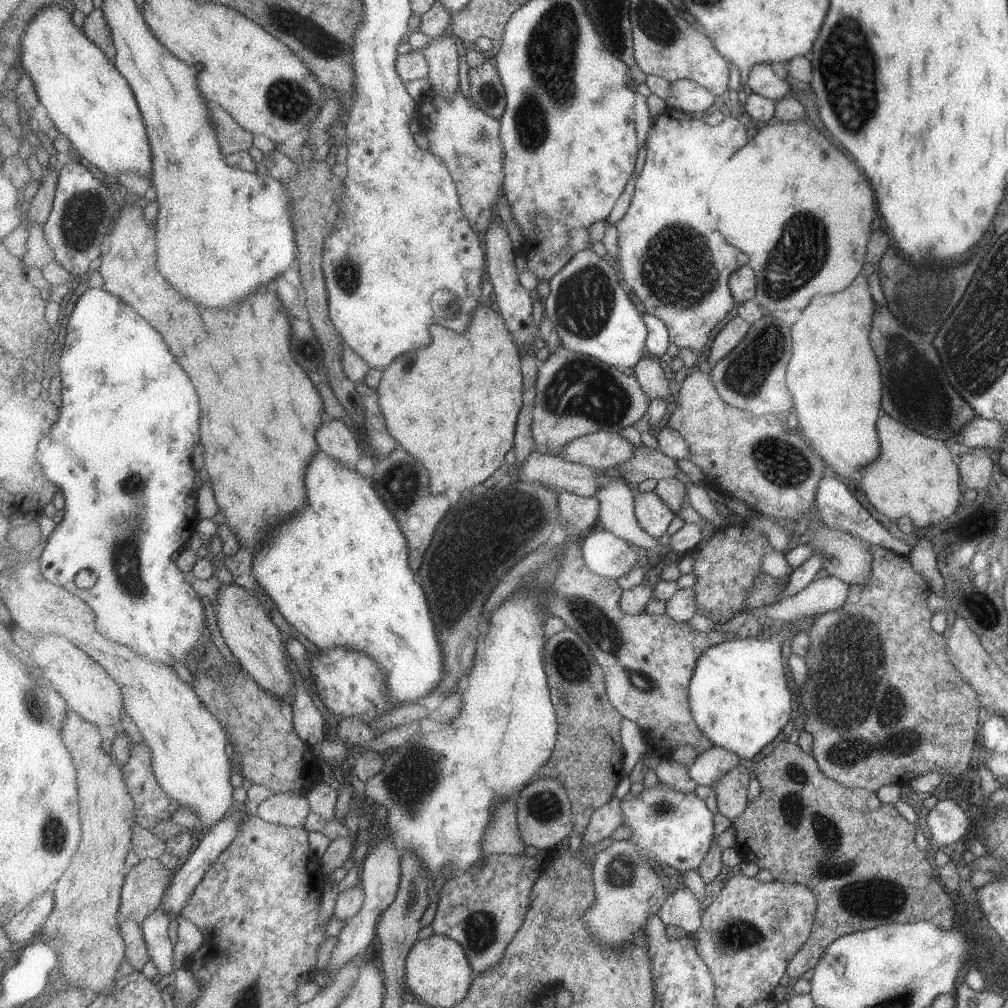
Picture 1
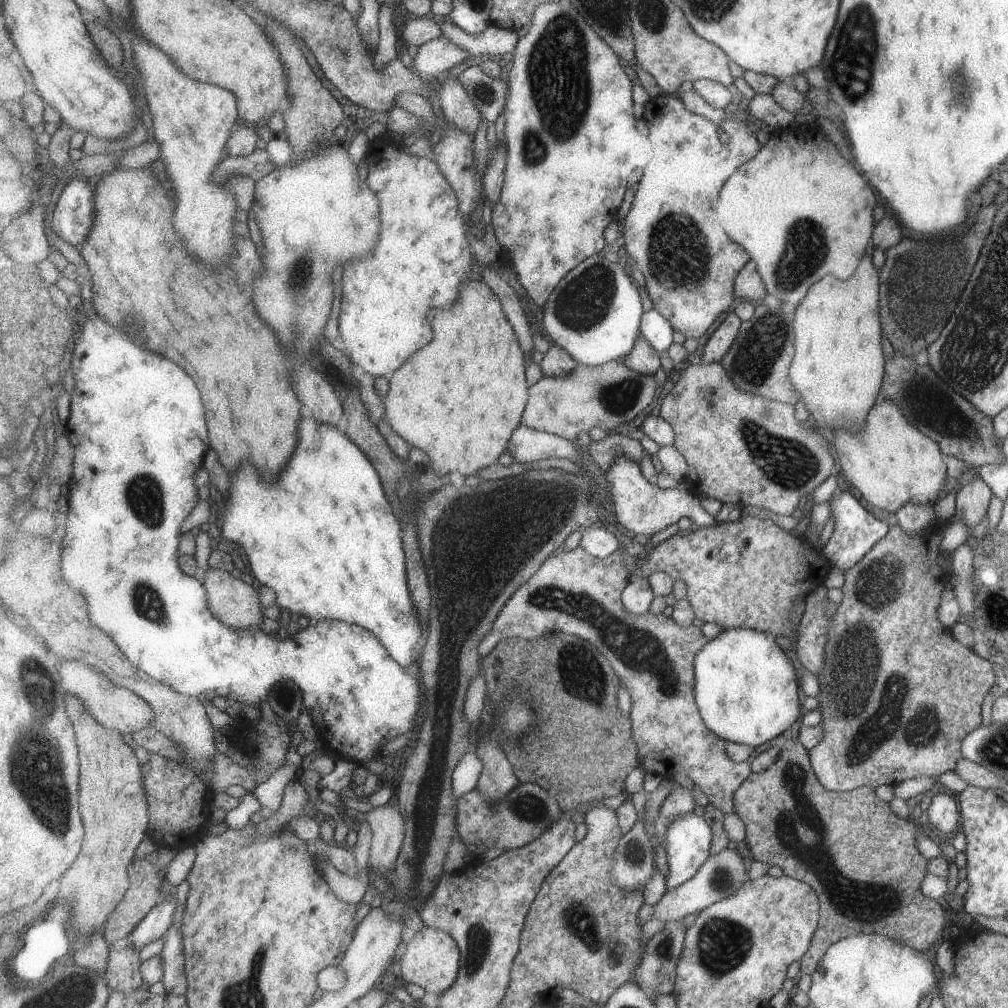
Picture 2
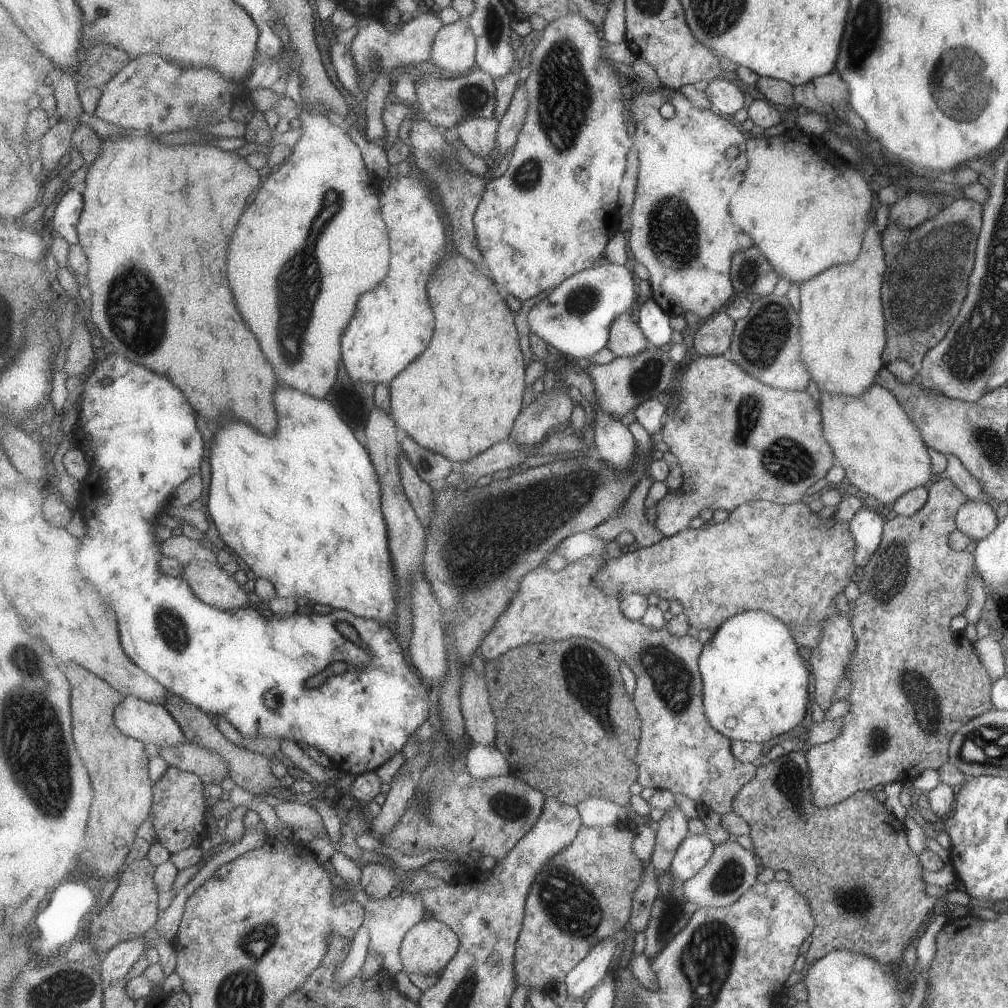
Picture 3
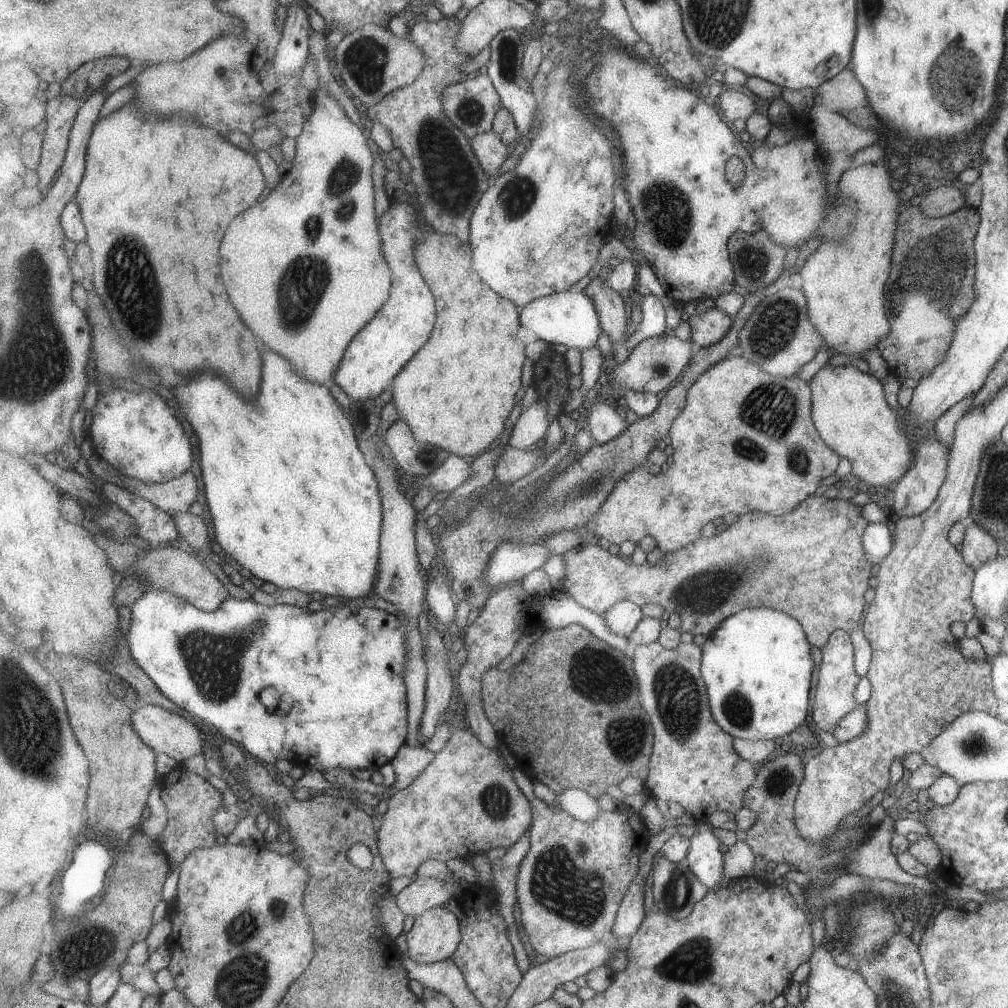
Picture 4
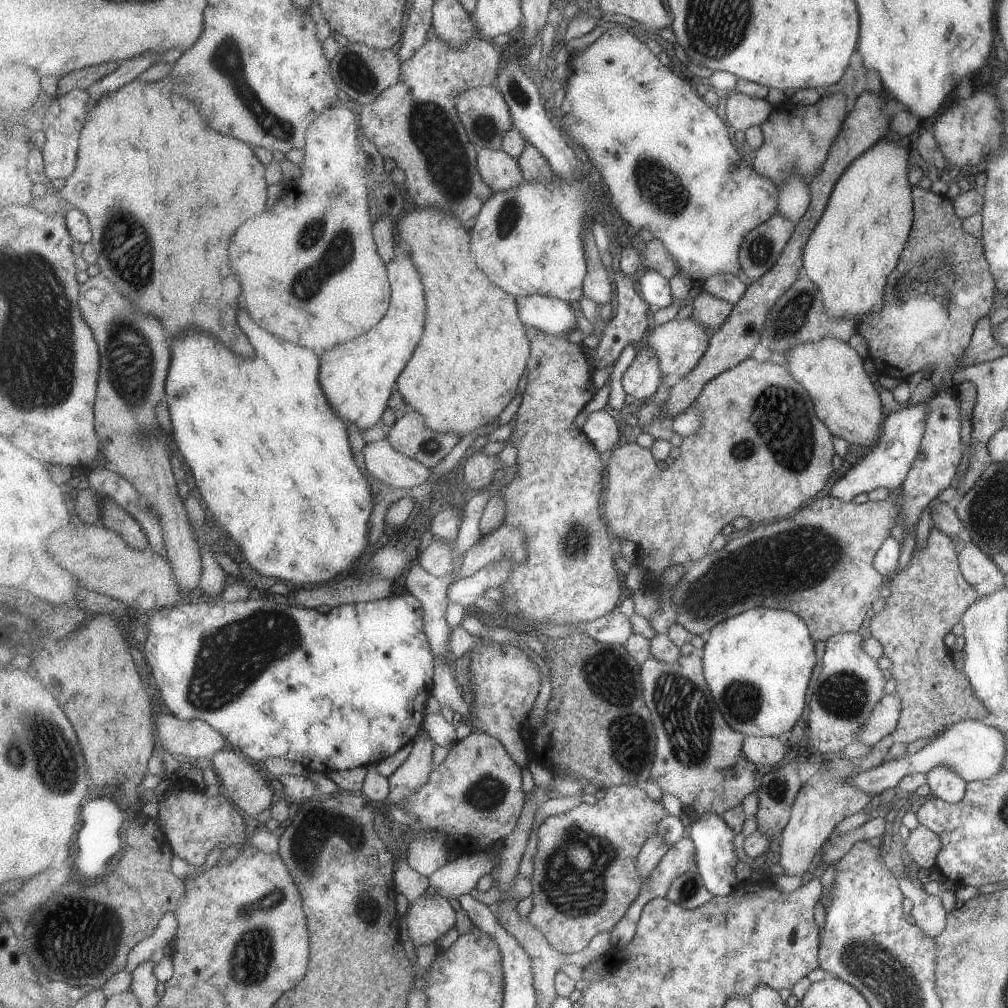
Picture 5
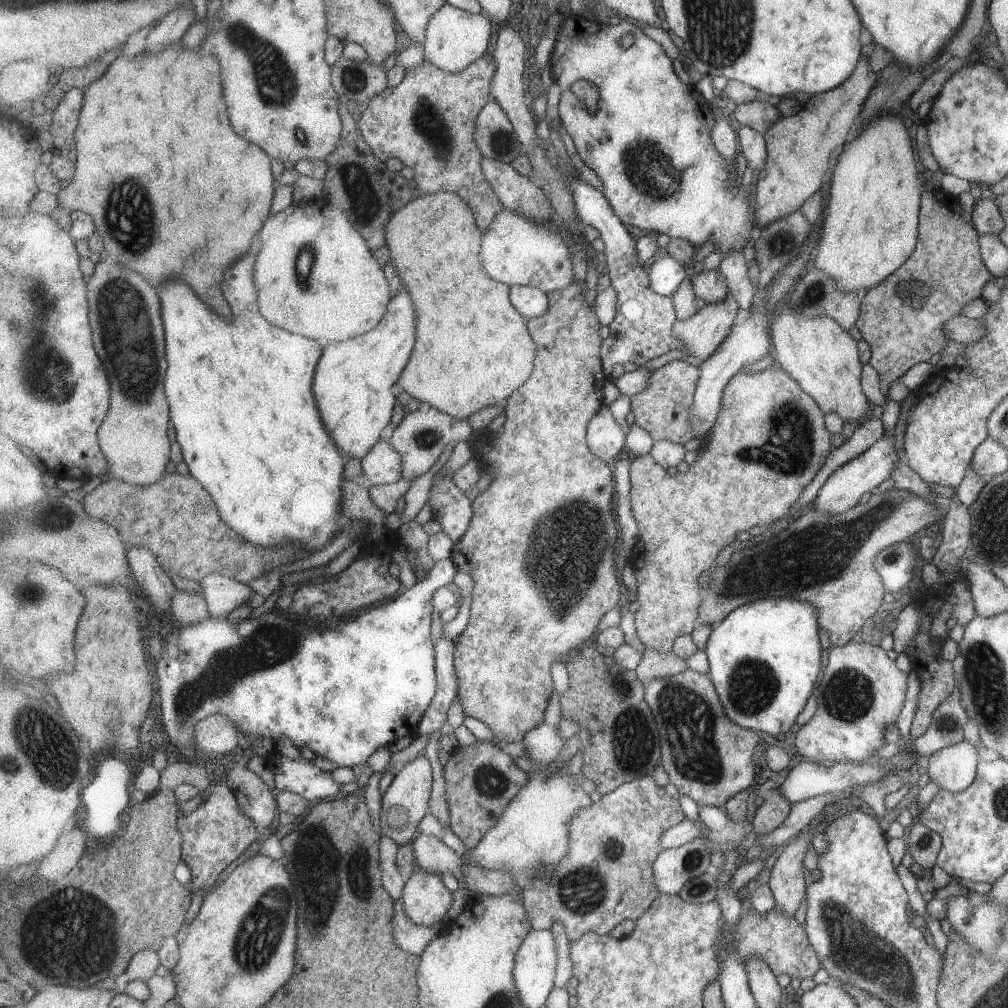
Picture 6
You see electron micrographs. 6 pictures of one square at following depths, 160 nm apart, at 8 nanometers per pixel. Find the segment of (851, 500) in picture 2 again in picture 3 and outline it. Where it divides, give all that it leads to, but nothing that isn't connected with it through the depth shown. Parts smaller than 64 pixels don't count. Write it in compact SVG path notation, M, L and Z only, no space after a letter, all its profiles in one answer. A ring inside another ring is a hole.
M857 511L847 523L849 532L855 541L853 562L857 568L862 567L875 552L882 535L884 521L873 511Z

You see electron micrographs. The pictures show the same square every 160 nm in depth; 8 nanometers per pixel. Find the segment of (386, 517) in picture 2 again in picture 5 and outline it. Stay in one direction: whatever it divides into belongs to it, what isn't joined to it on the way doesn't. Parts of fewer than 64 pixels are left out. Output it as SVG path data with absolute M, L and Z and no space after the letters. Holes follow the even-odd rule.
M239 312L239 322L243 330L249 334L251 344L257 348L255 358L243 358L231 352L217 336L207 334L203 330L189 332L187 336L181 336L175 340L173 346L173 366L168 374L167 400L170 420L173 422L171 438L177 445L184 460L187 462L194 478L197 489L206 501L208 510L211 510L215 522L219 522L225 532L235 540L242 555L248 560L261 575L274 576L277 580L283 580L292 589L308 586L320 586L329 583L339 572L355 569L363 550L367 548L367 530L369 530L369 516L375 503L373 486L367 484L367 478L359 470L349 434L347 424L336 412L333 404L328 399L324 389L320 385L320 357L309 348L295 344L293 341L279 338L279 335L261 328L249 312Z

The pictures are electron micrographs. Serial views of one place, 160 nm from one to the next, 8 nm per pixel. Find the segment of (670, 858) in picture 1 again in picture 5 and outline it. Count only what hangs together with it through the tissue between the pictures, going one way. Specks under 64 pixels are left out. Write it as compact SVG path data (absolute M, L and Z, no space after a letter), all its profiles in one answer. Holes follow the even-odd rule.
M703 813L697 817L691 827L687 830L689 835L697 847L697 868L702 874L706 887L714 894L714 896L729 896L738 885L737 874L735 874L735 866L739 862L737 854L735 854L735 836L737 833L727 821L715 813Z

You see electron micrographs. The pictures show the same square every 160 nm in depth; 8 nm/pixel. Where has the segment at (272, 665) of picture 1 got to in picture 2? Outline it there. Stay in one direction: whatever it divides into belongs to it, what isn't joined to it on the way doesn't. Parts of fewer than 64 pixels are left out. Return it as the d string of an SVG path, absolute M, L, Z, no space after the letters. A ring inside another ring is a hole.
M208 566L208 569L199 574L199 580L204 584L208 592L208 601L213 614L226 625L236 628L239 632L245 629L259 628L263 622L263 607L259 600L259 592L251 584L245 584L243 580L235 578L233 574L219 567Z

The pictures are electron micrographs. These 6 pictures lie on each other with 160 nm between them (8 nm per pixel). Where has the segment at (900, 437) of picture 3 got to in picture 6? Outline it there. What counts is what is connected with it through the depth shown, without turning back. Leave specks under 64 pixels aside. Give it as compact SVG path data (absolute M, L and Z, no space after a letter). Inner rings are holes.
M783 307L780 310L780 313L774 314L774 320L771 324L771 331L773 336L773 350L774 350L774 359L775 365L779 366L781 370L788 373L793 380L797 381L798 384L809 396L813 397L813 400L817 401L817 404L820 405L821 410L823 412L835 412L838 414L842 420L857 420L865 410L867 410L867 400L865 400L865 396L863 396L863 392L861 392L861 388L859 388L859 374L861 374L861 362L857 360L857 348L855 348L855 342L853 342L853 337L846 331L840 327L840 324L837 324L837 321L834 321L831 317L824 316L814 316L814 317L806 317L802 315L799 311L794 311L789 307Z

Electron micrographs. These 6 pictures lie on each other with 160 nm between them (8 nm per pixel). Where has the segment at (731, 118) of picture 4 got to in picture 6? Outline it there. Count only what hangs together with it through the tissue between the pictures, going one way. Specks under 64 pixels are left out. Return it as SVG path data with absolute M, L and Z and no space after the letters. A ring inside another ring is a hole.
M753 99L751 102L737 105L734 118L738 126L751 127L765 134L782 116L776 105L773 106L763 99Z

